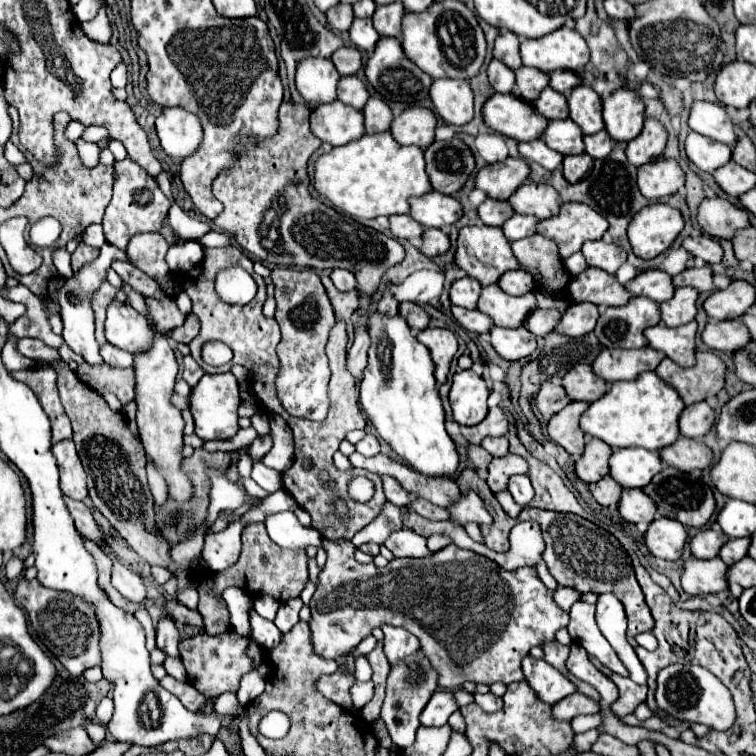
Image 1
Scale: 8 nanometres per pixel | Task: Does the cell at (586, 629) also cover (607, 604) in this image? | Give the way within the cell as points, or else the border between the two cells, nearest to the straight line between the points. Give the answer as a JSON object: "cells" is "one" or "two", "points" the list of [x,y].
{"cells":"two","points":[[595,605],[596,623],[602,635],[607,637],[608,643],[610,643],[612,649],[614,649],[620,661],[628,670],[629,676]]}

